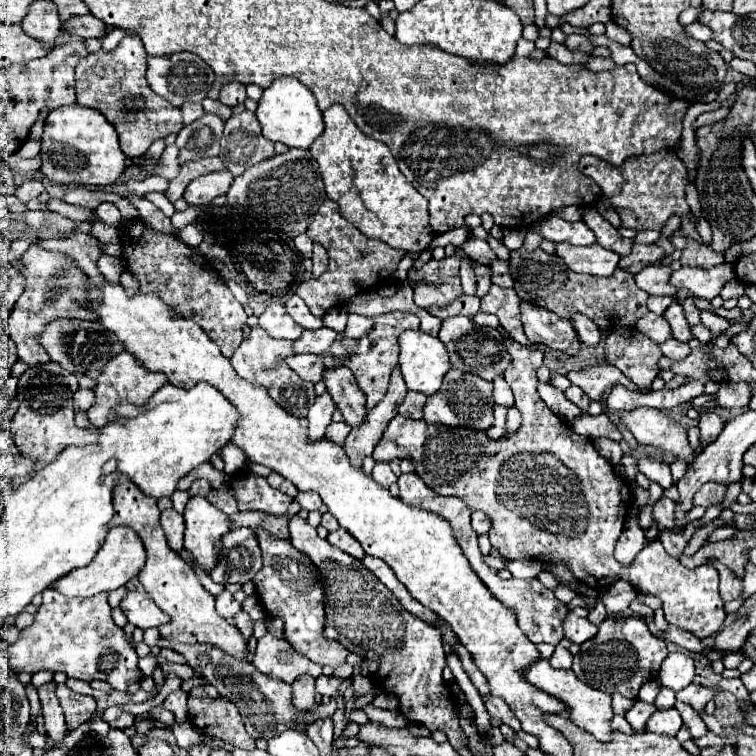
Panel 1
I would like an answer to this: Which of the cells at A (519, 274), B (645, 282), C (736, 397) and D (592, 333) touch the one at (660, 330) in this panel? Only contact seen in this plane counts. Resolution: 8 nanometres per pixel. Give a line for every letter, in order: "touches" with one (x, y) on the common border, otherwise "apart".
A: touches (640, 319)
B: apart
C: apart
D: apart

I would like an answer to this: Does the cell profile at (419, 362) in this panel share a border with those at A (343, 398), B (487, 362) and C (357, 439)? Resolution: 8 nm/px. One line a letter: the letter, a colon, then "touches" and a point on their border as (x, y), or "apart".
A: apart
B: touches (446, 350)
C: touches (403, 378)

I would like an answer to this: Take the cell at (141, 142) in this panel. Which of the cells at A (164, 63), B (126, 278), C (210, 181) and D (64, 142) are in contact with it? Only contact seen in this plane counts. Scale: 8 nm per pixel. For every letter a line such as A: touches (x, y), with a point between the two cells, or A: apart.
A: touches (153, 90)
B: apart
C: apart
D: touches (110, 123)

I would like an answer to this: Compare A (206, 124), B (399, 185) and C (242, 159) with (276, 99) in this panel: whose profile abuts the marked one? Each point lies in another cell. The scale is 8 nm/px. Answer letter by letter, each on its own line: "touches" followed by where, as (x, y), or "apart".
A: apart
B: touches (321, 133)
C: touches (261, 129)

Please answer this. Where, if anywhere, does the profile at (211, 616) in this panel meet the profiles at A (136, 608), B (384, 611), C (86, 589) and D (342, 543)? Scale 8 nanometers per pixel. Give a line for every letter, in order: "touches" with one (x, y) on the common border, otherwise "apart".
A: touches (159, 608)
B: apart
C: touches (139, 538)
D: apart

